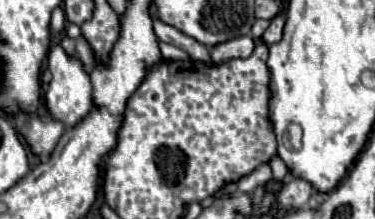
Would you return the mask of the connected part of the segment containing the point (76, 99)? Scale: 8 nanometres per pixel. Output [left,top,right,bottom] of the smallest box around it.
[44,45,92,125]

